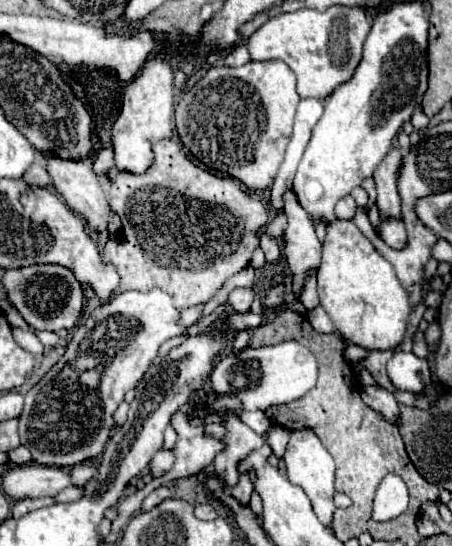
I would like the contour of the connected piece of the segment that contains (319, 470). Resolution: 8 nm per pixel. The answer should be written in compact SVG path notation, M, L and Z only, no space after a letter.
M304 428L304 430L294 430L290 434L290 442L286 446L286 452L284 452L284 460L286 460L286 470L288 470L288 480L292 484L298 484L302 486L302 490L308 494L308 498L312 500L314 504L314 512L316 516L320 518L322 524L330 526L332 522L332 514L336 510L334 502L332 502L332 496L334 496L334 460L332 456L328 454L328 450L322 446L320 438L310 430L310 428Z

